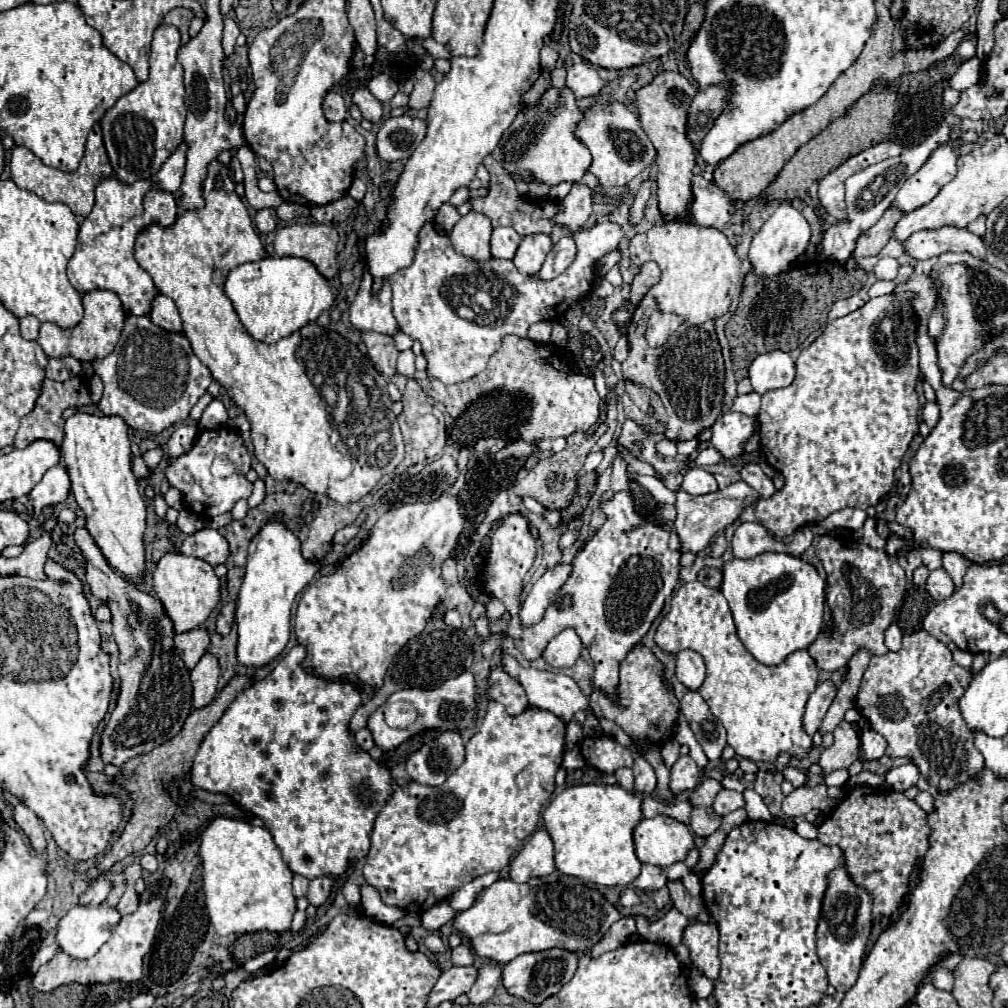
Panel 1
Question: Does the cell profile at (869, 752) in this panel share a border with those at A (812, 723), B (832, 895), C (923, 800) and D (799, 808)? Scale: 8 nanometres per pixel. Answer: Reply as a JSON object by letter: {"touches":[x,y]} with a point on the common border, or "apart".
{"A":"apart","B":"apart","C":"apart","D":"apart"}

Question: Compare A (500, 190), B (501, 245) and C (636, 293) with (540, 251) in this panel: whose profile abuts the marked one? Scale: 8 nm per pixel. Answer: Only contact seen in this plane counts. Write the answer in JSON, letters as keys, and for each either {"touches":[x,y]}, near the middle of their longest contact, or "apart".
{"A":{"touches":[537,232]},"B":{"touches":[517,248]},"C":"apart"}

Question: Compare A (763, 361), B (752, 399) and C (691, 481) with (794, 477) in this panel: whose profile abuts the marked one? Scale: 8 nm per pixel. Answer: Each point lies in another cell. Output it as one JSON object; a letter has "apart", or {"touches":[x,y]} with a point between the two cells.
{"A":{"touches":[788,385]},"B":{"touches":[760,406]},"C":"apart"}

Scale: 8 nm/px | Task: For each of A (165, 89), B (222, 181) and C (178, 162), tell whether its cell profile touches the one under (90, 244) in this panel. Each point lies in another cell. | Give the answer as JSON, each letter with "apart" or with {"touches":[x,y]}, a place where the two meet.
{"A":{"touches":[133,182]},"B":{"touches":[134,245]},"C":{"touches":[163,188]}}

